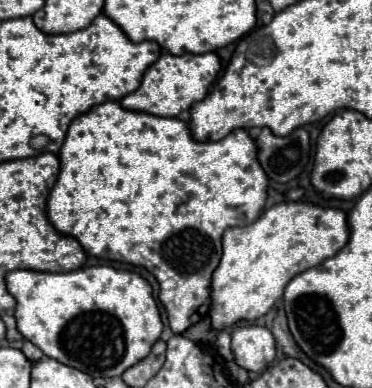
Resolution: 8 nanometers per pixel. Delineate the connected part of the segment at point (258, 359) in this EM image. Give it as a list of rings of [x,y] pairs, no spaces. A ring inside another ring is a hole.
[[[242,326],[232,332],[232,354],[238,366],[248,372],[262,372],[276,356],[276,342],[264,326]]]

